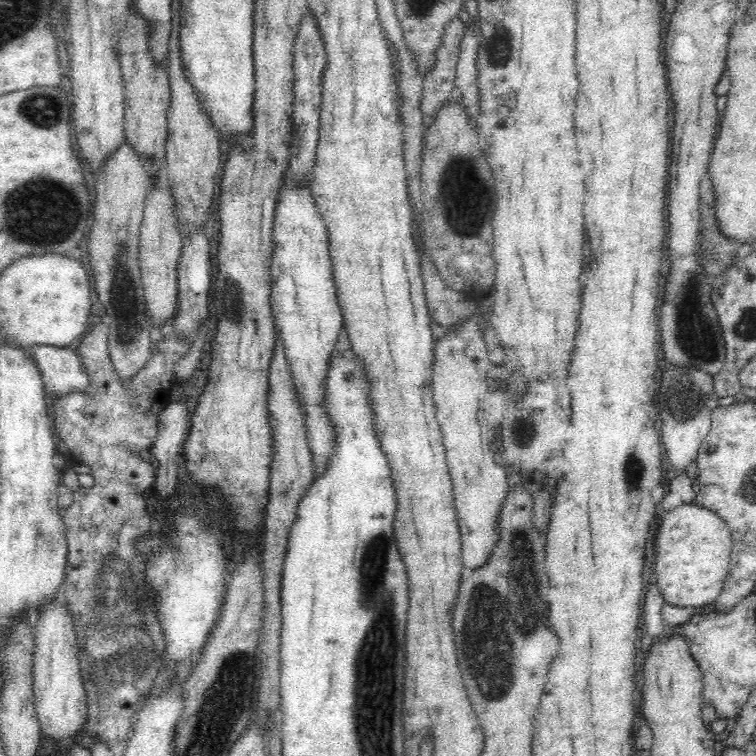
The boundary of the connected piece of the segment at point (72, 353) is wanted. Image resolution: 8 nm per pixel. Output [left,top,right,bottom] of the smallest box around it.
[25,344,89,400]

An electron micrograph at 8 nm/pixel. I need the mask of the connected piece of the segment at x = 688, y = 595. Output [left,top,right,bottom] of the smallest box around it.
[653,502,734,609]

